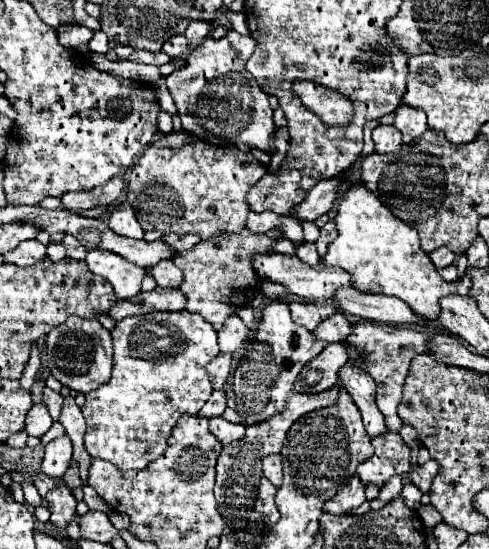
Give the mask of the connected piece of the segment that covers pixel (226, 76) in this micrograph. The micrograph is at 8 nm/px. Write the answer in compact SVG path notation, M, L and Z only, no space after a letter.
M228 31L226 37L218 40L208 37L204 45L194 49L184 69L166 77L168 91L178 107L186 133L218 147L244 143L274 155L276 125L268 101L270 95L256 85L256 79L244 67L255 47L256 42L251 35L241 35L236 31Z

